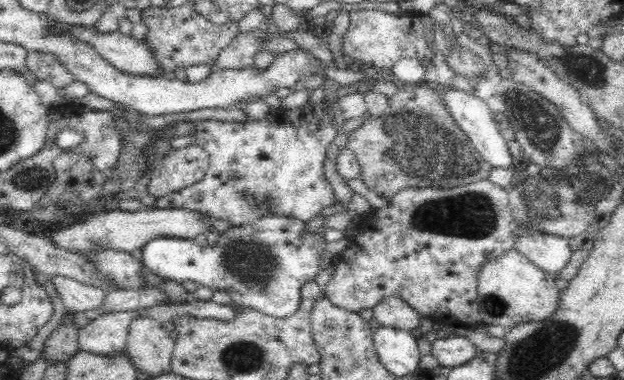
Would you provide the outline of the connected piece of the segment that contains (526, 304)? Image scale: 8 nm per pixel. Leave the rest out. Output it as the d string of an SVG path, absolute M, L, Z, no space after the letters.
M515 248L487 260L477 274L477 301L482 323L510 328L521 322L549 318L557 310L560 300L555 280L556 276L533 264Z

